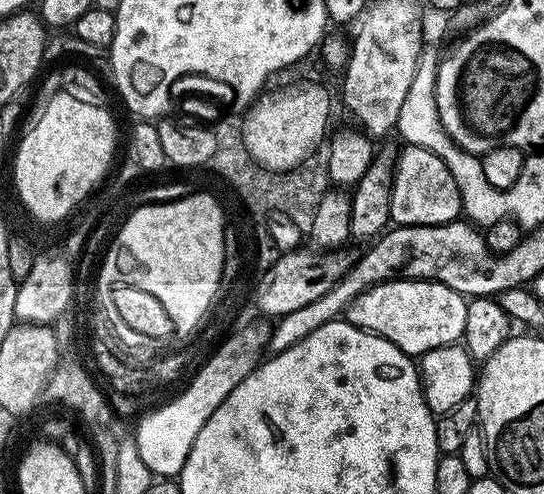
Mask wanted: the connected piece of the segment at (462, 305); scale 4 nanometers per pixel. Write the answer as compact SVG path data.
M397 278L393 282L379 282L357 295L347 305L345 318L346 321L352 322L357 328L367 330L371 334L380 334L385 340L393 343L403 354L422 356L433 348L450 346L462 339L465 332L467 303L468 299L464 295L440 282L428 282L414 278Z

